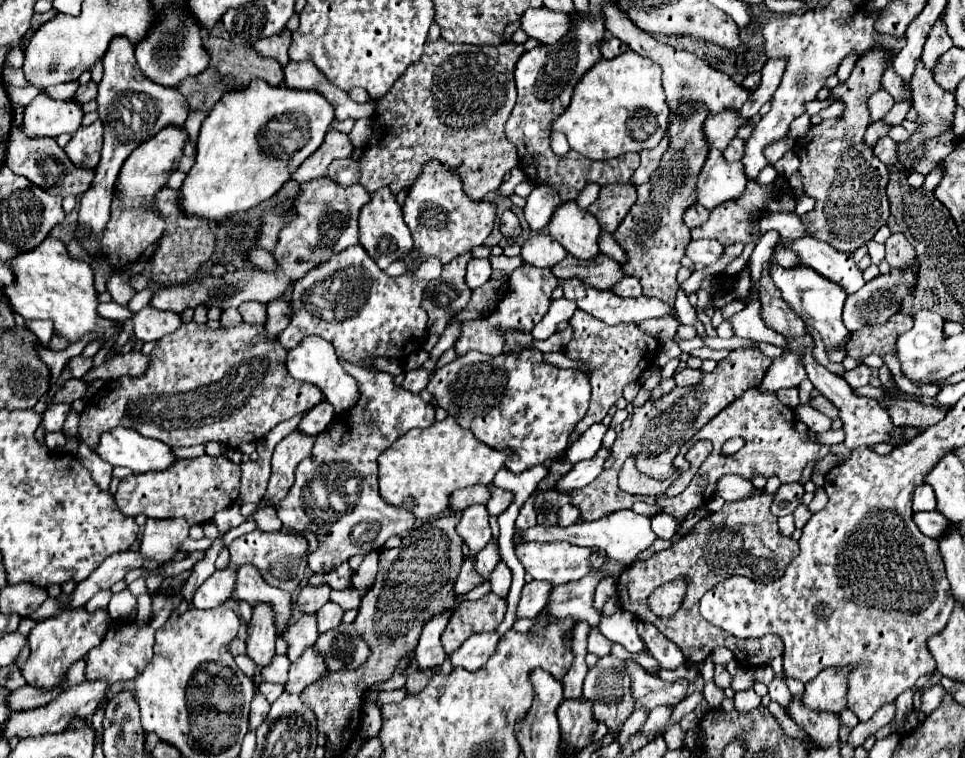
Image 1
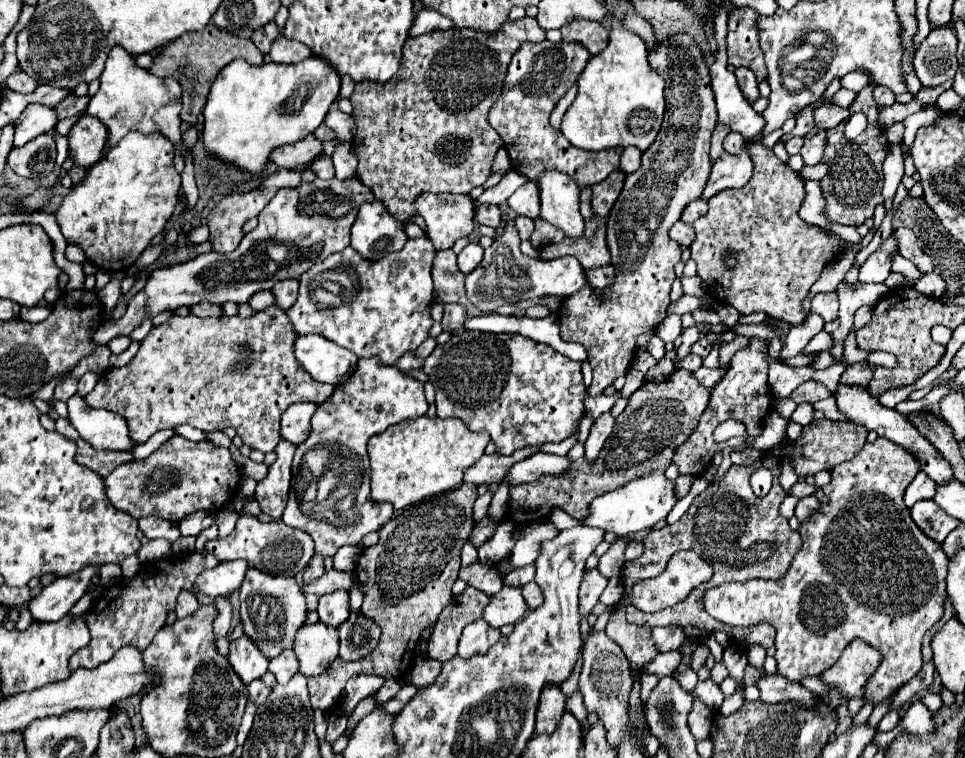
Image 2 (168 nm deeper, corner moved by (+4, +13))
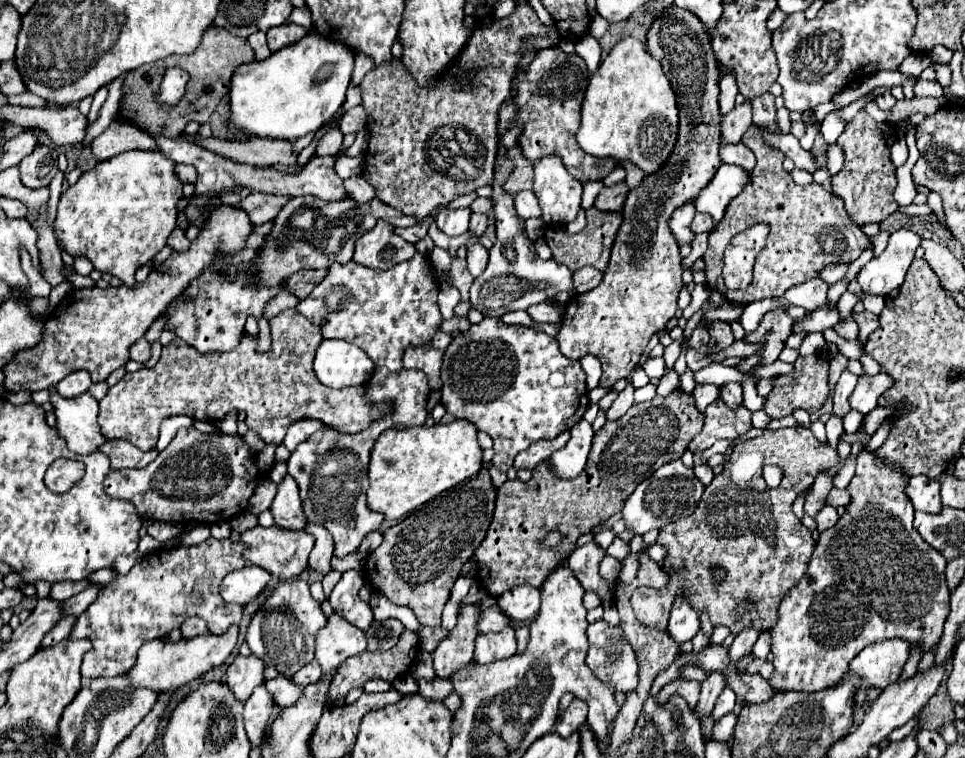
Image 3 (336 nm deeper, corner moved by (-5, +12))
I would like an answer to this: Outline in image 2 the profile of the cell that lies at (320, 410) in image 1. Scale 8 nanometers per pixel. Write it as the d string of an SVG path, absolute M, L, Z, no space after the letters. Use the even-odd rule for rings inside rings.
M301 402L301 404L291 404L285 410L285 416L281 416L281 440L287 440L291 444L301 444L309 436L311 428L311 416L315 412L315 404Z

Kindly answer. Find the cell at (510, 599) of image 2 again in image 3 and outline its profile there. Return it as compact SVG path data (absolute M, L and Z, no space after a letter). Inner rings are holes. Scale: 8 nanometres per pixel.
M496 603L496 605L486 607L482 611L482 617L478 621L478 631L480 633L498 633L498 631L504 631L510 625L512 625L512 619Z

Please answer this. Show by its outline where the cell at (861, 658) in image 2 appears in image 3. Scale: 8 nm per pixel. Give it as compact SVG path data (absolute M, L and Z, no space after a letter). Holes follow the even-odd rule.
M882 641L864 647L852 661L850 673L856 675L866 687L886 689L894 683L908 659L906 641Z

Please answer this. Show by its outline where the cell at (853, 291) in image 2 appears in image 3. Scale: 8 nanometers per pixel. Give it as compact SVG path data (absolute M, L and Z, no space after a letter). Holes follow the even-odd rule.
M848 369L842 371L842 375L840 375L838 383L836 383L836 389L834 389L834 409L832 409L832 413L836 413L836 415L842 417L850 409L848 397L854 391L856 381L858 381L858 375L850 373Z

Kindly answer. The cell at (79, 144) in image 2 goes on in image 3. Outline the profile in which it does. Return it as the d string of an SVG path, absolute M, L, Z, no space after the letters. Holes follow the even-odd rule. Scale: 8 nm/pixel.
M114 121L102 135L98 135L92 141L92 153L98 161L106 161L130 149L158 149L158 147L154 145L154 139L146 131L122 121Z

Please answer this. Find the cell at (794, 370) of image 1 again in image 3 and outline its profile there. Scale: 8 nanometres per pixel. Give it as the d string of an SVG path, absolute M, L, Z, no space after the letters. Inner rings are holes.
M818 309L814 313L808 313L806 317L798 319L792 325L794 333L822 333L828 327L834 327L838 323L838 311L836 309Z

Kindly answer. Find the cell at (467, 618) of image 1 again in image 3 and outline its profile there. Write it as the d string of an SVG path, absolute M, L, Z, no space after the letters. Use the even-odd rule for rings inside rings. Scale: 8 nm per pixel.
M474 603L462 605L456 627L438 643L438 647L432 653L434 671L438 677L450 677L462 665L472 661L474 637L478 635L476 625L478 625L480 613L482 613L482 607Z

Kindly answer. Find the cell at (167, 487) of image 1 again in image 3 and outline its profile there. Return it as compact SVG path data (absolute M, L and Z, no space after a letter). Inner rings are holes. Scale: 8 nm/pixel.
M180 429L172 443L158 453L158 457L140 469L122 469L122 471L110 471L104 479L104 491L112 499L128 501L136 507L138 515L150 521L170 521L170 523L218 523L228 521L230 517L242 513L248 509L248 499L254 493L258 481L262 479L262 473L256 465L256 455L244 445L240 435L226 435L226 433L200 433L198 429Z

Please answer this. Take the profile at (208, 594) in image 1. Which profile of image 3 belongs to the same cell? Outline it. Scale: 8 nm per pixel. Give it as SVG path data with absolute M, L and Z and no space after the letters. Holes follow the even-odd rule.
M246 565L224 577L220 585L220 595L228 603L246 605L254 601L258 593L264 591L264 587L268 585L268 579L270 579L270 573L266 573L262 567Z

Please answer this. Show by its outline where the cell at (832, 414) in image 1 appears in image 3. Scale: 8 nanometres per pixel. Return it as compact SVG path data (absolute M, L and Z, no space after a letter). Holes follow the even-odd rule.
M822 355L799 356L794 363L794 373L780 375L774 383L772 393L766 397L764 411L772 419L782 419L794 409L806 409L810 415L820 411L828 397L828 361Z

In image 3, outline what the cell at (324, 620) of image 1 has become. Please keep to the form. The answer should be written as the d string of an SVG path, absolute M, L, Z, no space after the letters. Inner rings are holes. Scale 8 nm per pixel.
M350 569L342 575L342 579L336 583L332 595L330 595L330 605L334 607L334 613L356 625L358 629L368 629L372 619L372 611L368 603L362 603L358 597L358 589L364 585L364 577L360 569Z

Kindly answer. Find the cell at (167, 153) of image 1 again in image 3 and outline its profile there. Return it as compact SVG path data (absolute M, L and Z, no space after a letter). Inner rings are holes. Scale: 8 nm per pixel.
M126 151L98 163L94 169L86 171L76 185L62 193L56 215L56 237L74 257L84 255L92 261L94 269L122 279L126 287L134 287L136 269L154 259L154 255L166 245L168 235L176 227L178 203L184 199L184 195L182 181L178 179L174 167L176 163L166 159L162 151Z

